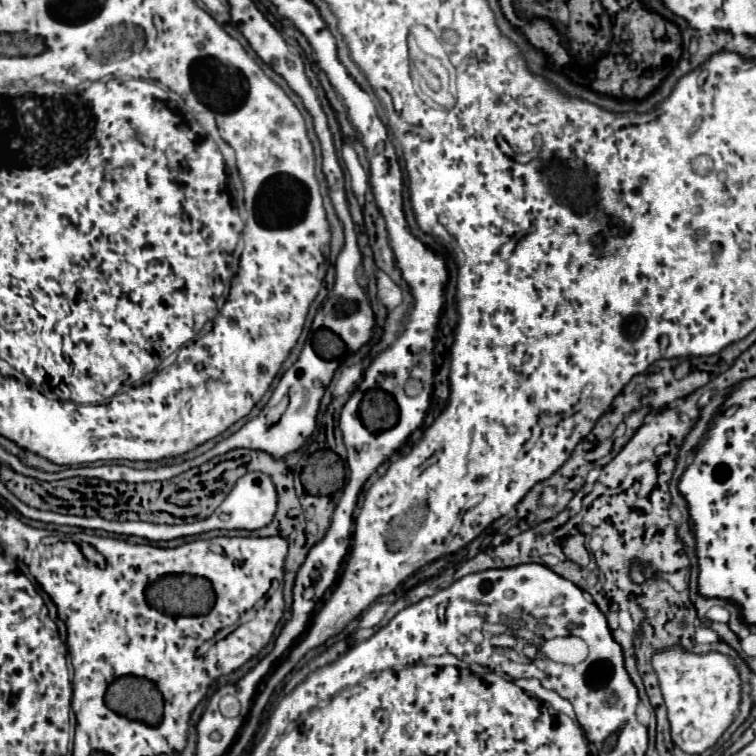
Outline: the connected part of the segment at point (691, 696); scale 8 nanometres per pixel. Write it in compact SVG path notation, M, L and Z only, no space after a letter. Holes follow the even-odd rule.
M672 645L658 649L652 655L652 667L658 675L660 689L668 707L674 745L684 753L704 753L732 725L740 707L742 681L734 659L718 651L698 655L684 649L682 645ZM666 663L670 665L666 667Z

